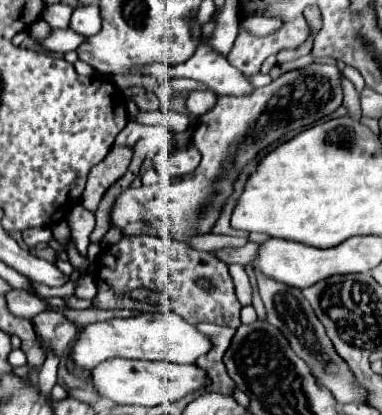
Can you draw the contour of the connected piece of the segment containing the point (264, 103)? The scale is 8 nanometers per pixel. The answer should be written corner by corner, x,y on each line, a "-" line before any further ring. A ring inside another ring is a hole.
309,64
289,70
271,84
245,96
217,96
215,106
199,116
199,124
191,134
191,144
203,154
199,168
181,180
165,186
127,188
113,204
111,224
125,236
149,234
165,240
187,242
193,236
209,234
215,226
225,198
233,194
233,182
239,172
267,146
283,138
289,128
295,132
311,126
323,116
335,112
343,102
341,70
335,64
-
137,200
137,206
135,206

